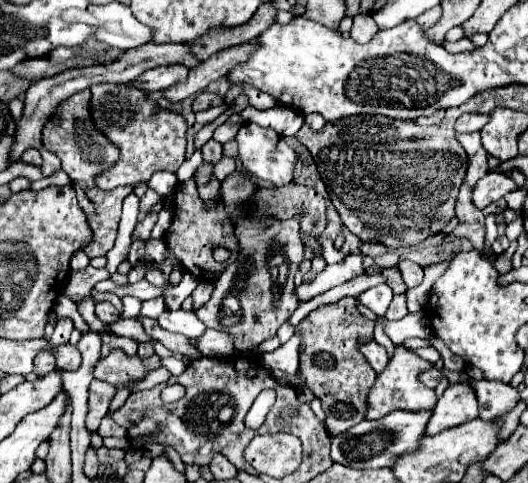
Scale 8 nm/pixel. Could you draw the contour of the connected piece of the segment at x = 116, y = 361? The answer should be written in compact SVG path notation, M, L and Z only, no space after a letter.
M113 351L109 353L109 357L103 357L97 361L97 365L93 367L93 375L97 379L103 379L115 385L115 397L113 397L111 409L119 409L131 393L131 383L141 381L157 365L161 367L159 355L141 359L141 357L125 357L125 353L121 351Z

